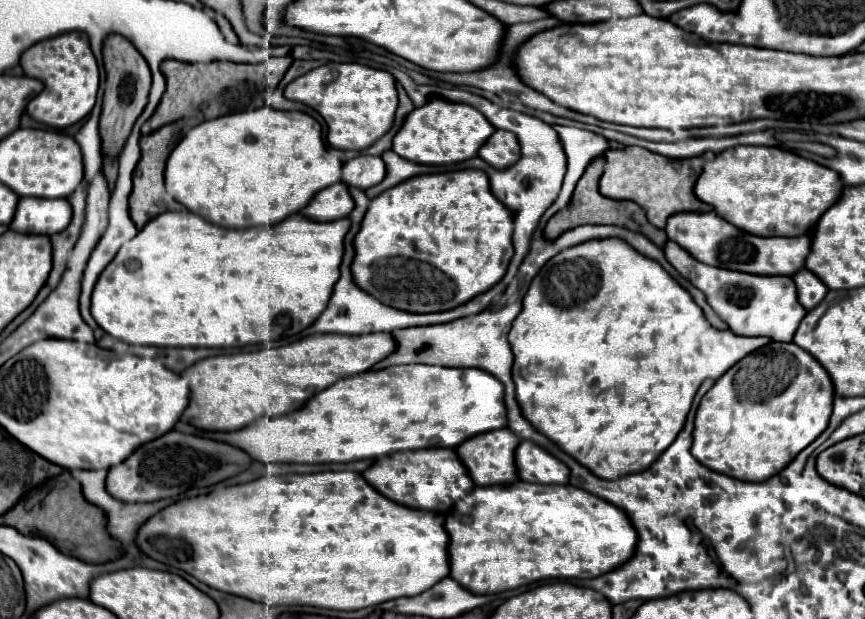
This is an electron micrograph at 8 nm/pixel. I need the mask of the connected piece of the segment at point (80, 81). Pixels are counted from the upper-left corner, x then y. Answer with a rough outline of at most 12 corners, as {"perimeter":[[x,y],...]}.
{"perimeter":[[84,32],[42,40],[20,64],[44,90],[26,108],[68,128],[94,108],[100,74]]}

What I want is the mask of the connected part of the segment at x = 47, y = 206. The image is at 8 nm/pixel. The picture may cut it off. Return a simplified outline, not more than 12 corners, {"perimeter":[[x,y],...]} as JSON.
{"perimeter":[[20,198],[10,230],[52,236],[72,218],[68,200]]}

